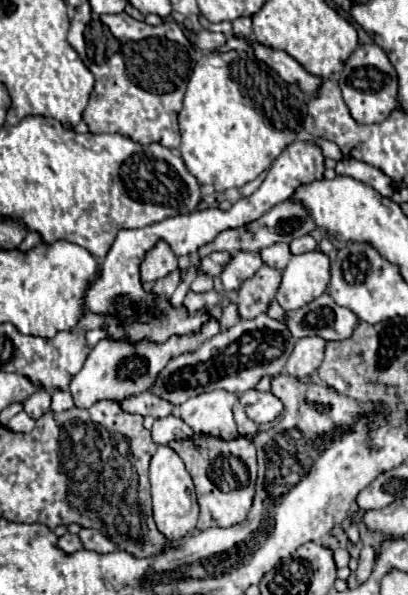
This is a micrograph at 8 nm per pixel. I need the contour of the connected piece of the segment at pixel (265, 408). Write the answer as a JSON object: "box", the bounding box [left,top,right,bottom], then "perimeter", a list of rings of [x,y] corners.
{"box":[239,390,283,424],"perimeter":[[[247,390],[245,394],[239,396],[239,402],[245,406],[247,416],[257,424],[273,422],[283,412],[281,400],[277,400],[271,392]]]}

